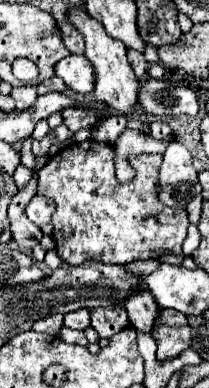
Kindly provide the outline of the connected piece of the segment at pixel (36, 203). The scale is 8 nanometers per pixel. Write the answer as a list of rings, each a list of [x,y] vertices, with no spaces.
[[[34,196],[30,200],[30,204],[26,206],[26,216],[36,224],[36,226],[44,226],[50,222],[50,216],[54,212],[54,202],[46,200],[42,196]]]

